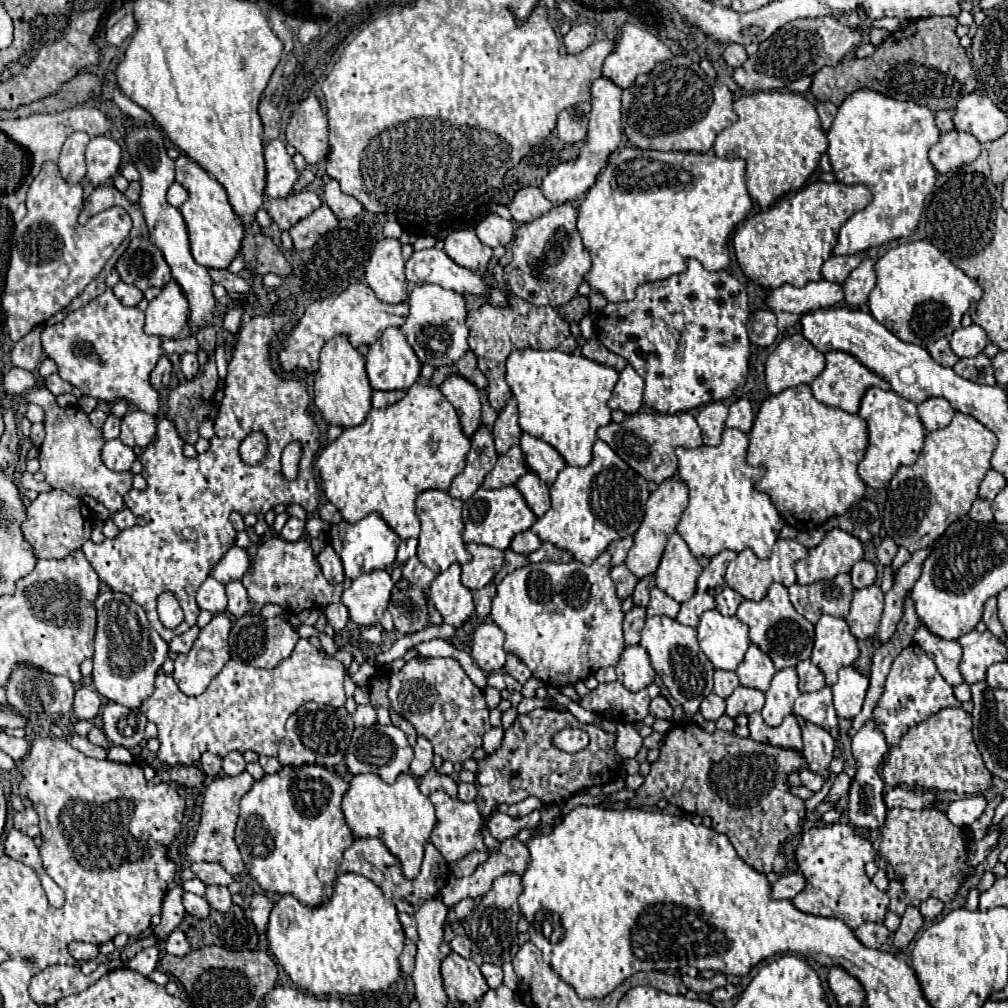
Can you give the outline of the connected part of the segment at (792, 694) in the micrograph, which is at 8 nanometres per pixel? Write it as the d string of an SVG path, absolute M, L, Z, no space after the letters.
M786 667L776 671L768 691L766 691L766 705L762 709L762 717L768 725L776 727L782 723L782 719L792 713L792 705L796 697L800 695L798 691L798 673L794 667Z

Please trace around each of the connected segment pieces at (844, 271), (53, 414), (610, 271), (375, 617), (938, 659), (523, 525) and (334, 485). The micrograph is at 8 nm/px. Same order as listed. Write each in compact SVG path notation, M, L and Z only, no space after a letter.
M856 253L856 255L846 255L846 257L836 257L832 255L828 261L824 261L822 265L822 277L830 283L842 283L848 273L862 261L862 257L866 257L866 253Z
M34 387L24 393L24 399L28 403L36 403L46 411L46 437L40 445L40 471L46 475L46 481L54 489L66 489L68 493L74 493L74 497L84 497L90 495L98 503L104 503L112 513L120 511L124 507L122 499L124 495L132 489L132 471L116 473L110 471L102 463L102 445L106 443L102 437L102 431L96 429L90 421L88 415L78 409L78 427L54 427L54 419L60 415L60 407L54 399L54 395L46 387Z
M636 147L618 151L588 189L578 209L578 233L592 257L592 269L586 275L592 289L614 303L630 301L640 283L682 273L686 259L698 259L708 271L726 269L730 265L730 231L752 211L742 169L742 159L720 159L714 153L664 153Z
M376 569L360 575L342 593L342 603L346 605L350 619L356 625L374 625L382 619L388 607L394 581L386 569Z
M918 627L914 641L928 653L928 657L936 663L940 675L954 687L964 683L964 677L960 673L960 657L962 657L962 647L958 641L948 641L932 635L926 627Z
M514 485L502 489L484 489L480 487L468 501L464 501L464 543L480 543L494 549L508 549L514 535L530 529L536 521L536 515L526 505L524 497Z
M416 381L402 401L384 409L372 409L362 425L344 429L344 433L318 455L316 467L328 501L338 507L344 521L356 523L368 513L378 511L398 537L408 539L420 533L420 519L414 505L416 497L426 489L448 489L452 479L462 473L468 451L470 439L462 431L456 409L442 397L438 387L432 387L428 381Z

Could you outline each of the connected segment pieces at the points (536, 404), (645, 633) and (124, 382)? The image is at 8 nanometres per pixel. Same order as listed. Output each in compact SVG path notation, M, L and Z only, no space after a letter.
M522 349L510 353L506 361L506 381L518 401L518 413L520 413L520 427L522 431L550 443L568 465L586 467L592 461L592 445L598 439L596 431L598 427L608 425L612 409L608 407L608 399L612 395L612 389L618 381L618 371L606 365L600 365L580 353L564 353L558 349Z
M662 615L648 617L642 629L640 645L648 651L652 667L662 677L670 695L682 705L684 709L682 721L690 721L698 713L702 697L706 697L712 691L712 675L714 675L712 663L706 659L706 655L700 655L696 629L682 625L670 617L662 617Z
M106 289L86 307L70 313L62 323L46 327L42 347L46 355L56 361L58 375L84 395L102 401L126 399L140 411L158 415L158 391L150 385L150 373L164 351L160 339L146 335L142 327L144 313L138 311L138 307L124 307L112 289Z

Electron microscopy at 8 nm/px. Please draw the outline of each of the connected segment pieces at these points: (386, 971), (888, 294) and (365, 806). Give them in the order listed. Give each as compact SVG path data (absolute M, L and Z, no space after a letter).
M340 873L334 883L332 899L318 907L302 905L294 895L286 893L272 907L268 921L268 947L276 955L276 961L284 967L288 977L302 989L324 997L324 995L360 995L364 991L380 991L390 987L398 975L398 957L404 949L404 931L396 917L396 907L386 899L378 885L364 875Z
M910 241L890 249L876 265L876 287L868 305L874 319L890 329L898 339L926 347L960 329L962 315L976 303L984 289L962 269L952 265L930 241Z
M376 773L354 775L342 799L342 811L356 837L382 839L386 847L402 861L404 875L410 879L418 875L424 845L428 843L430 833L436 825L436 813L430 799L420 793L416 777L402 773L398 775L394 785L386 785L386 781L382 781L382 777L378 777Z

